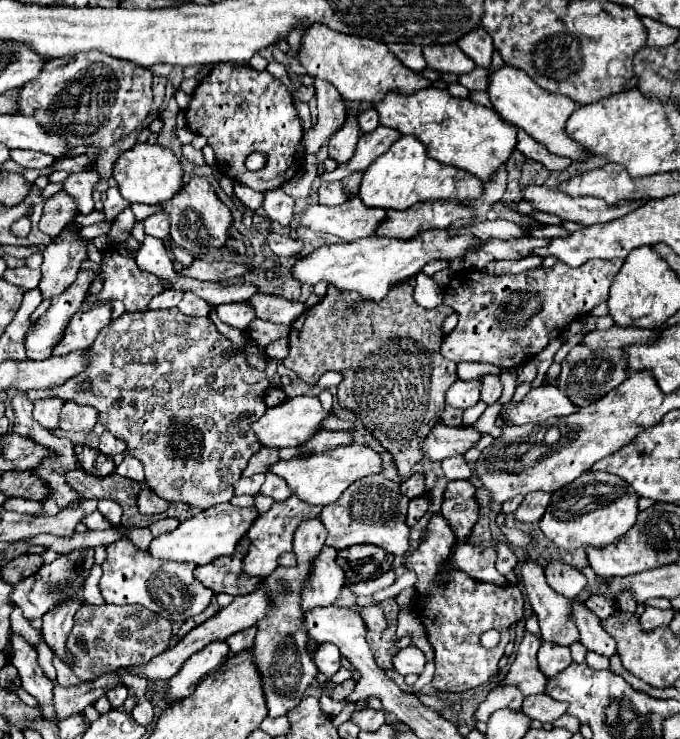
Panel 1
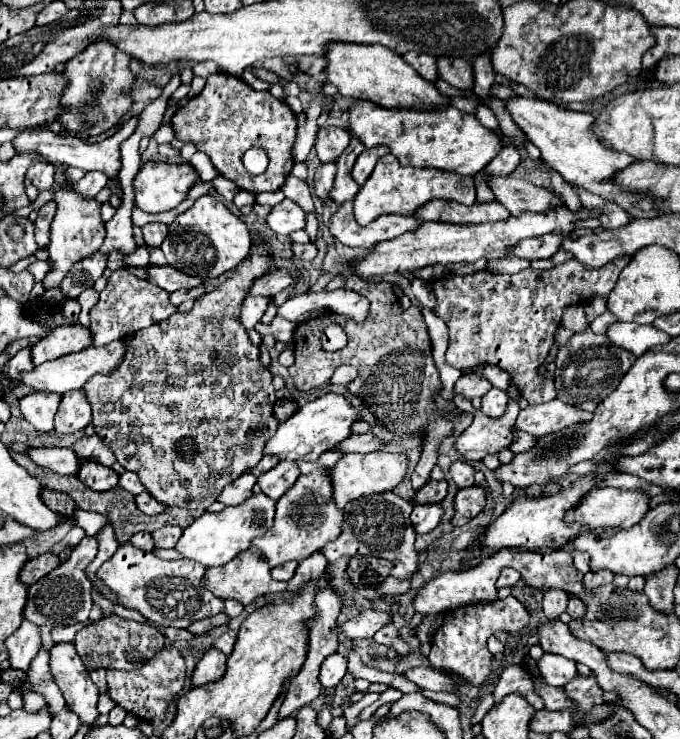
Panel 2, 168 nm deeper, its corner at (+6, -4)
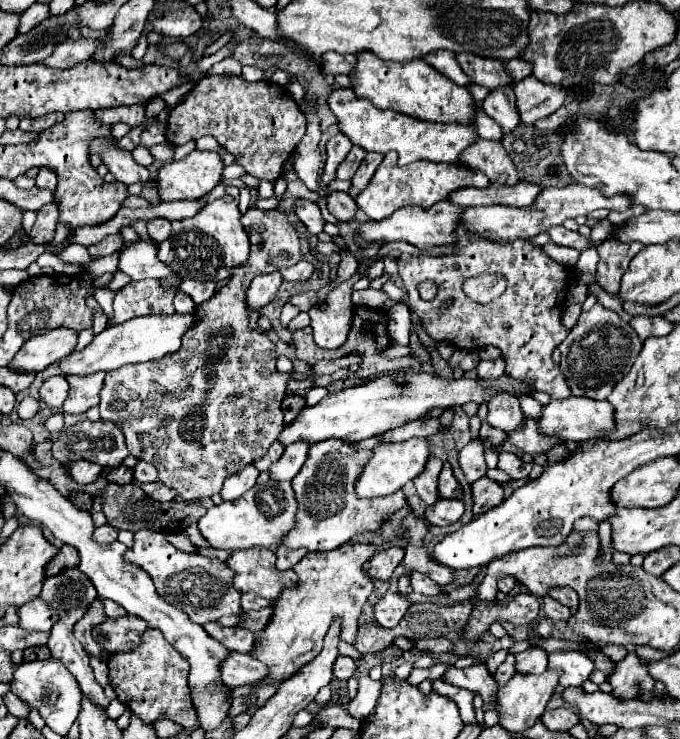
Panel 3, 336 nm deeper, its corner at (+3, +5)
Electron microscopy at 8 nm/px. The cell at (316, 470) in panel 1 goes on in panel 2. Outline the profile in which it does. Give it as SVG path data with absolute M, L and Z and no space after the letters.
M386 451L348 453L332 469L334 501L342 509L348 501L376 495L376 493L384 493L384 491L392 491L406 477L406 469L408 469L408 457L402 453L386 453Z

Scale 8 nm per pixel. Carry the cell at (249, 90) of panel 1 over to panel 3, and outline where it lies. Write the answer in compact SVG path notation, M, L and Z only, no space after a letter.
M221 74L221 76L207 76L195 82L193 90L171 110L169 120L167 120L167 140L179 146L179 144L185 144L189 140L197 140L209 134L219 142L221 148L225 148L227 152L235 156L235 164L243 166L247 174L259 180L275 182L281 176L283 166L289 160L291 152L297 148L299 140L303 138L305 126L307 126L305 116L287 88L277 86L273 82L265 82L265 80L247 82L241 76Z

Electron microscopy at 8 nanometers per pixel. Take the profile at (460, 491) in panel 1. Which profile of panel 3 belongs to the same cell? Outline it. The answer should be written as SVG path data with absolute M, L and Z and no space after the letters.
M481 478L471 484L471 496L473 496L473 514L479 516L495 508L503 500L503 488L495 480Z

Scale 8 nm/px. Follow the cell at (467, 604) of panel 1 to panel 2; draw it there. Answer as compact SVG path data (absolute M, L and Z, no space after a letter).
M512 595L490 603L466 605L466 607L454 609L450 613L444 613L444 625L440 631L434 633L428 661L432 667L452 671L464 677L466 681L470 681L472 685L480 685L492 671L492 653L486 647L488 637L494 635L496 631L520 631L528 623L530 623L530 615L526 607Z

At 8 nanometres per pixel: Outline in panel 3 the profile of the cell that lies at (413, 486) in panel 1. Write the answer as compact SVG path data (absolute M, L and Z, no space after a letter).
M449 462L443 464L443 470L439 474L439 486L437 488L439 488L439 496L441 498L459 498L461 496L461 486L455 480Z

